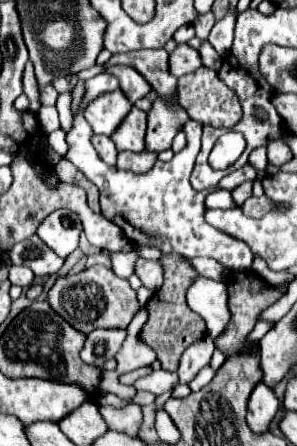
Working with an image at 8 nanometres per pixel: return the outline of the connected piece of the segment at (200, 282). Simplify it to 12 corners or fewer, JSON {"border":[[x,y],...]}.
{"border":[[198,275],[186,293],[188,307],[216,339],[228,323],[222,281]]}

